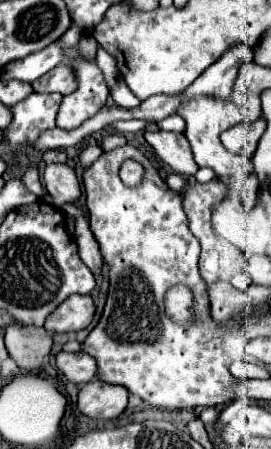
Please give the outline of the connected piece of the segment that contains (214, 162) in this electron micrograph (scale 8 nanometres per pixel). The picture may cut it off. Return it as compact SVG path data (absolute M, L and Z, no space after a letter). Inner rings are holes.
M201 97L201 101L189 101L189 105L185 105L185 109L181 109L179 115L187 123L185 137L191 143L193 157L199 167L213 169L217 173L217 177L245 177L247 173L253 173L253 163L249 159L243 159L241 155L229 153L223 147L223 143L219 141L219 135L225 129L229 129L237 123L243 123L241 113L233 101L209 101L209 97Z

